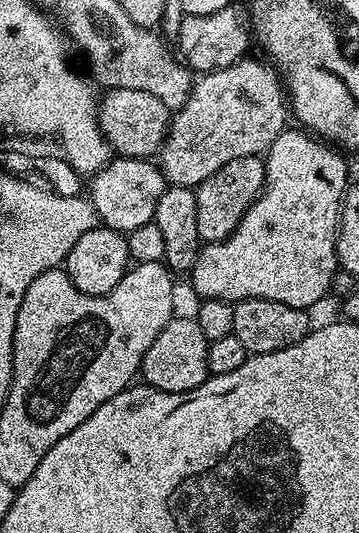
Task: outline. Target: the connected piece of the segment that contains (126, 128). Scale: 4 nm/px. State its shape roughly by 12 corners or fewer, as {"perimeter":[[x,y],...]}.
{"perimeter":[[110,89],[97,122],[118,157],[152,158],[171,110],[147,91]]}

